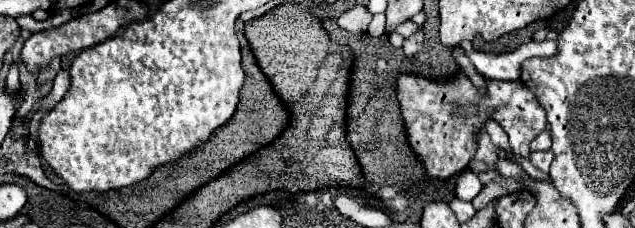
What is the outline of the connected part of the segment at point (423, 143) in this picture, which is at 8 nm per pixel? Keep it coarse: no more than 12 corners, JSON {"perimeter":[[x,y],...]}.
{"perimeter":[[401,76],[409,144],[437,180],[465,170],[491,116],[511,152],[547,128],[521,82]]}

